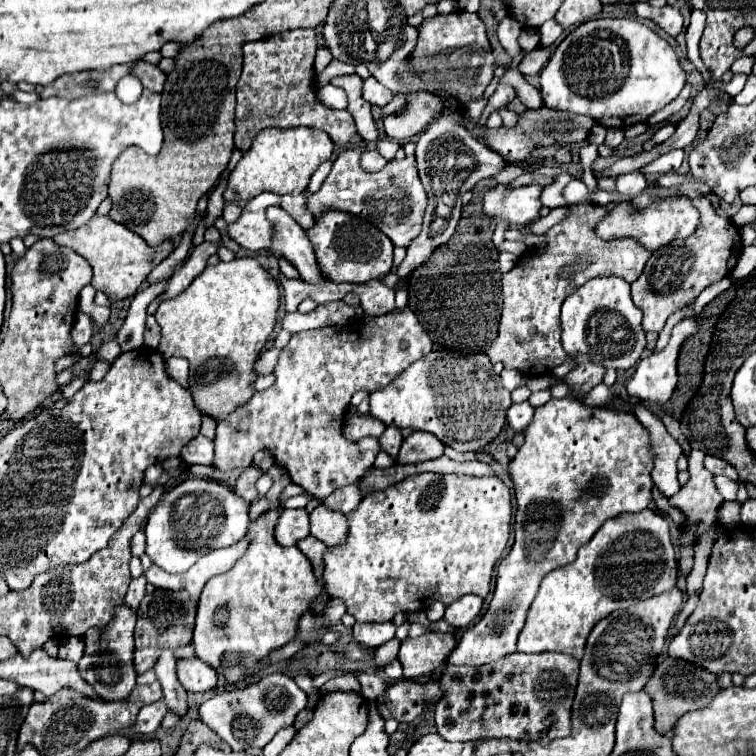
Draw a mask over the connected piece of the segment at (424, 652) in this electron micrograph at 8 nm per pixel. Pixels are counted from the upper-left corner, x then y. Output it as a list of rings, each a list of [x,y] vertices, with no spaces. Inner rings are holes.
[[[423,633],[415,639],[401,641],[399,661],[403,665],[403,677],[413,679],[425,673],[433,673],[457,647],[451,633]]]

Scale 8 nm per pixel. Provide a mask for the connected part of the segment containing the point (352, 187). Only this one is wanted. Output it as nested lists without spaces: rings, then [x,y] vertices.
[[[347,149],[339,153],[323,187],[307,199],[309,211],[319,215],[325,209],[341,209],[359,217],[369,215],[369,221],[375,221],[375,227],[379,227],[395,247],[407,247],[407,243],[419,235],[423,211],[427,207],[427,195],[419,181],[415,157],[405,157],[401,161],[393,159],[377,173],[365,173],[359,165],[359,159],[361,149]]]

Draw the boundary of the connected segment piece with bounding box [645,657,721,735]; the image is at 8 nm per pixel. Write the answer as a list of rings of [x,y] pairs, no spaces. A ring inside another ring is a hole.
[[[667,657],[663,663],[657,665],[657,677],[653,675],[651,681],[645,685],[645,691],[651,695],[653,699],[653,709],[655,709],[655,729],[659,733],[669,733],[677,719],[681,715],[685,715],[691,709],[699,709],[699,707],[707,707],[707,703],[711,703],[711,699],[717,695],[717,691],[721,691],[719,687],[719,675],[709,673],[707,669],[701,669],[699,665],[687,663],[683,659],[673,659]]]

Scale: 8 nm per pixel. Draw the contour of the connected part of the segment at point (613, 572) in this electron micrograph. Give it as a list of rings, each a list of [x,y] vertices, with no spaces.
[[[651,509],[633,513],[633,515],[631,513],[619,515],[617,519],[609,519],[593,535],[593,539],[579,549],[577,559],[573,563],[551,571],[543,579],[539,593],[529,609],[527,623],[523,631],[519,633],[517,651],[521,653],[557,651],[557,653],[567,653],[567,655],[573,655],[575,659],[581,659],[585,651],[587,635],[591,633],[595,623],[599,623],[599,619],[611,615],[613,611],[625,611],[637,601],[667,593],[675,589],[675,585],[677,585],[677,555],[675,555],[675,549],[669,537],[667,519],[657,515]]]

